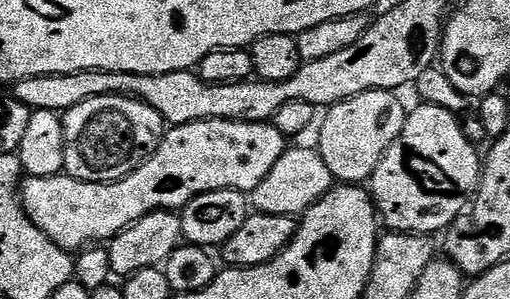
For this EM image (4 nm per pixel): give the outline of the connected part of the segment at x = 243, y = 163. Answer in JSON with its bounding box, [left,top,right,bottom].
[20,119,288,253]

